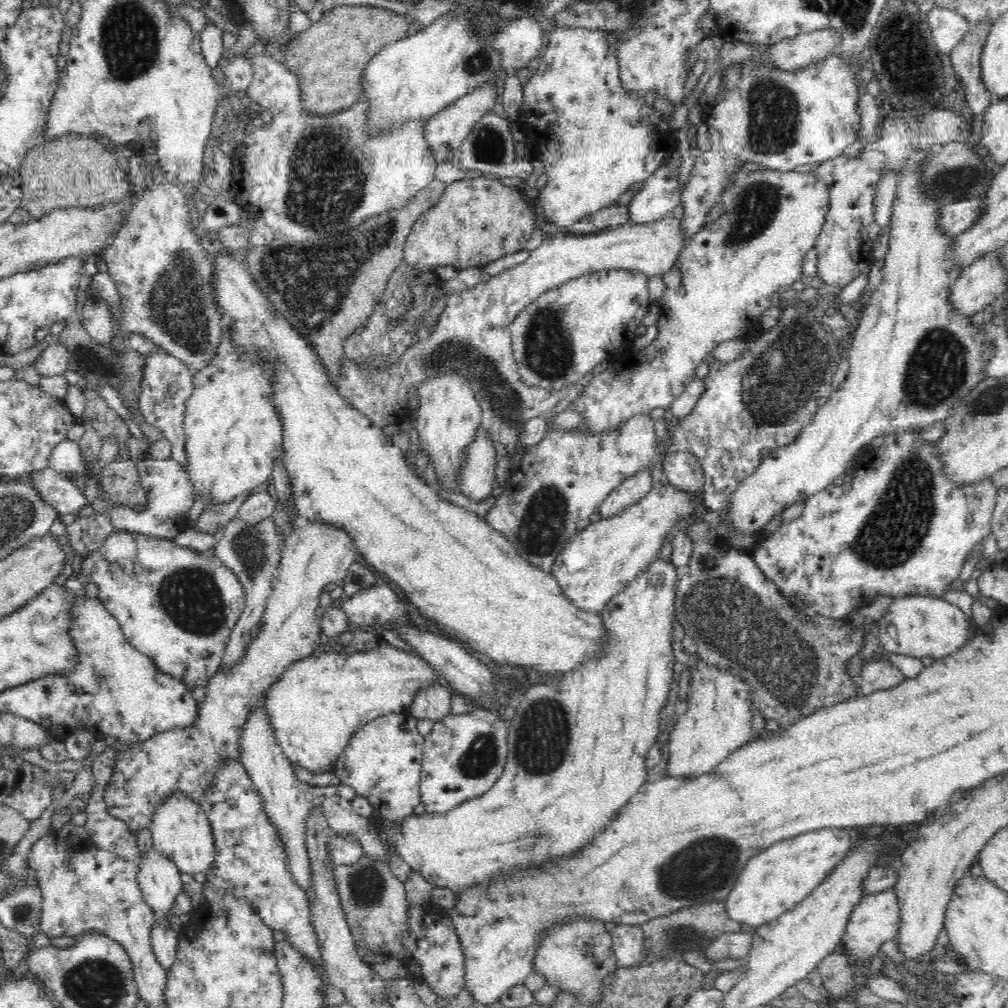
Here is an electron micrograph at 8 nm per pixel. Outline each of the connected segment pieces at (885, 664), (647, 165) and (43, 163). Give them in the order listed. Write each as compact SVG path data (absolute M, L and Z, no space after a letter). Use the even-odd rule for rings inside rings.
M872 657L865 662L858 680L859 694L867 695L877 690L896 686L906 678L901 670L890 661L879 657Z
M556 26L555 30L551 32L551 36L549 38L549 45L547 46L546 50L542 52L541 60L537 68L533 71L530 71L529 73L526 73L523 76L523 81L524 105L522 106L521 114L516 121L518 127L520 127L520 130L525 135L525 140L527 140L527 138L528 141L530 140L530 144L532 144L532 146L534 146L534 150L536 150L536 154L540 154L540 160L542 160L542 162L544 163L544 173L546 173L546 176L548 176L548 181L545 184L545 186L541 190L539 190L539 195L537 196L537 198L540 199L540 201L542 201L542 207L544 207L544 215L546 215L546 219L548 219L550 223L556 223L556 226L558 227L570 226L572 223L578 222L580 219L583 219L586 215L598 212L599 210L602 210L606 207L617 204L618 198L620 198L620 196L622 196L622 194L624 194L624 192L626 192L626 190L628 190L630 186L639 183L643 184L652 174L654 174L655 171L667 164L666 160L668 156L672 156L672 154L674 154L674 152L678 150L677 132L674 132L674 128L670 126L670 118L668 118L666 114L662 114L660 110L656 110L654 106L648 106L644 97L638 96L637 94L629 94L628 91L631 90L624 89L624 81L622 81L622 77L620 76L620 65L618 62L617 51L614 50L614 47L612 47L612 43L608 41L608 33L606 33L606 31L602 29L570 28L570 26L562 26L560 28Z
M62 134L42 146L34 146L21 163L20 207L37 219L60 207L93 207L130 197L126 172L120 168L118 154L91 136Z

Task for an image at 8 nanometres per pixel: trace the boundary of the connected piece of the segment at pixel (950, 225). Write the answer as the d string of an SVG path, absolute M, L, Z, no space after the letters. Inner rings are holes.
M986 198L953 202L942 208L940 227L950 236L958 236L970 230L986 212Z

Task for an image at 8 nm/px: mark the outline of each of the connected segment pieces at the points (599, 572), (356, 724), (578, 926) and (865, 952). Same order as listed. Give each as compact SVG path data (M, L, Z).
M667 481L656 483L646 498L622 513L586 522L564 545L552 565L551 574L576 610L600 614L612 597L620 594L658 555L665 536L675 530L678 521L695 511L700 511L695 497L676 490Z
M381 642L378 647L368 652L354 651L348 654L335 650L331 653L322 653L316 658L309 656L290 663L279 679L265 692L268 695L266 705L273 718L276 729L274 733L278 737L278 743L282 745L284 753L292 764L314 774L322 774L326 771L332 772L333 764L342 754L347 742L357 730L362 729L362 726L385 715L409 711L410 706L414 704L416 694L422 688L439 683L446 686L445 680L428 661L419 658L416 654L404 652L400 648Z
M578 920L570 924L560 924L548 932L534 958L533 972L544 973L546 984L554 986L558 991L572 991L576 997L580 997L582 1003L590 1003L599 999L601 980L616 967L613 940L604 923Z
M895 888L882 892L867 894L862 902L853 910L846 934L842 936L840 951L854 954L855 958L871 960L872 956L880 950L880 946L887 940L896 939L902 928L902 907Z

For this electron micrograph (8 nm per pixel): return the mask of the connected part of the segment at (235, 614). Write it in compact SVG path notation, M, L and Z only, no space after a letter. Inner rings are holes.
M113 531L100 550L92 552L88 558L78 558L75 567L76 570L82 570L84 575L90 578L92 582L98 584L98 598L109 611L109 614L120 624L125 638L130 642L130 645L134 646L134 649L138 650L140 655L150 658L150 661L154 662L160 672L179 680L189 690L208 686L210 678L214 678L216 672L220 672L233 628L237 626L242 617L246 605L246 596L241 579L234 573L234 570L224 564L222 559L216 557L213 551L197 551L193 548L178 546L170 539L158 539L136 533Z

